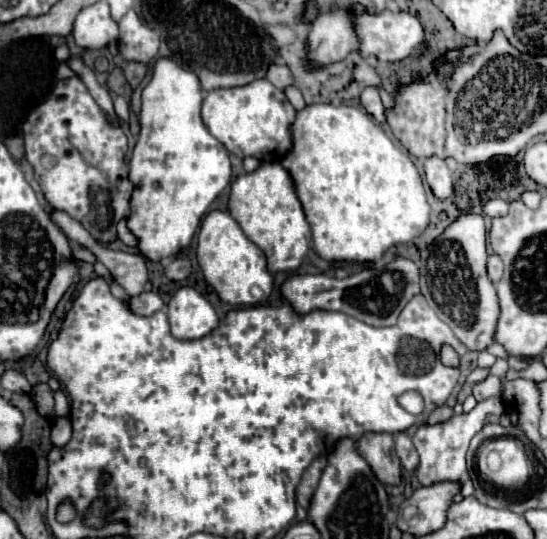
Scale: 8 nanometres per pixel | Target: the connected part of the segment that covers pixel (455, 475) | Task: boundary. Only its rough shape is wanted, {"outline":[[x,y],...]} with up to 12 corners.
{"outline":[[502,398],[470,414],[420,426],[412,438],[420,456],[418,482],[460,480],[470,440]]}

